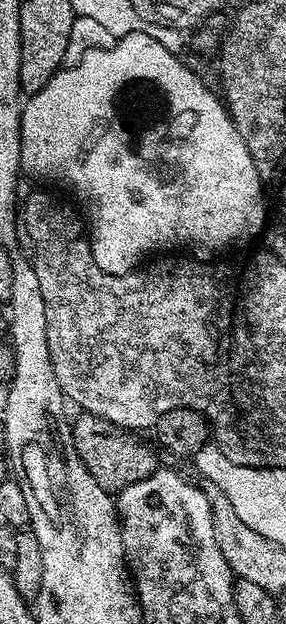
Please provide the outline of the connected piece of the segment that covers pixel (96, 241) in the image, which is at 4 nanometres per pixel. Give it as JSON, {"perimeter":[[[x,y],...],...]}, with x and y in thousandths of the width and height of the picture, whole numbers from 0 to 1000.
{"perimeter":[[[542,53],[437,54],[409,59],[385,77],[301,83],[273,104],[210,111],[175,135],[161,135],[161,141],[108,152],[80,165],[70,179],[70,271],[112,285],[241,298],[266,309],[269,321],[308,341],[301,356],[315,364],[322,409],[343,429],[374,439],[462,438],[507,418],[503,407],[528,401],[601,404],[612,394],[717,394],[727,401],[769,401],[780,394],[811,394],[822,388],[853,388],[888,380],[923,362],[923,311],[909,306],[909,279],[874,250],[874,237],[860,237],[860,224],[846,224],[794,168],[762,151],[755,159],[752,147],[629,91],[626,85],[584,80]]]}

